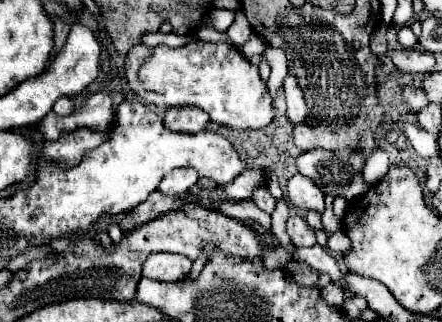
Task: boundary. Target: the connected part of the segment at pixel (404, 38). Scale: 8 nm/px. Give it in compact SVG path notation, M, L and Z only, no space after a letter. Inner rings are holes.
M402 27L397 35L399 43L405 48L413 48L417 44L417 38L409 27Z

